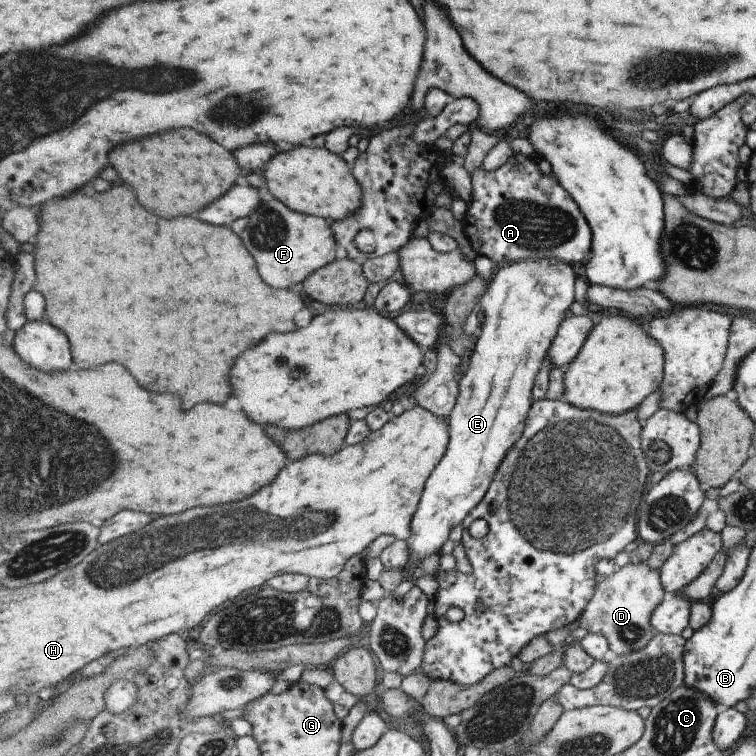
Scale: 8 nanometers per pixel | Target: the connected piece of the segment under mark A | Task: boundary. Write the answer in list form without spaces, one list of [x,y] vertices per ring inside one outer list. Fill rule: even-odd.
[[[514,153],[509,162],[499,170],[489,172],[482,166],[472,175],[473,201],[469,203],[469,216],[462,220],[465,234],[473,250],[487,256],[496,269],[529,259],[559,258],[580,267],[593,254],[593,228],[580,205],[561,186],[557,176],[541,172],[538,159],[533,154]]]

